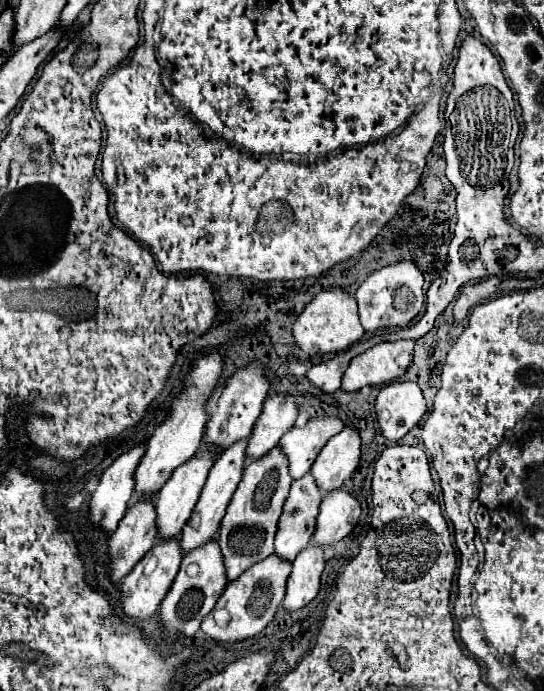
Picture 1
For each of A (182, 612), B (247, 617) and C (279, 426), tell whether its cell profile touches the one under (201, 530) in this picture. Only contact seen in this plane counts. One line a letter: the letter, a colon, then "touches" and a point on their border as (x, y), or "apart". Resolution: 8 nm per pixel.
A: touches (201, 545)
B: apart
C: touches (245, 450)

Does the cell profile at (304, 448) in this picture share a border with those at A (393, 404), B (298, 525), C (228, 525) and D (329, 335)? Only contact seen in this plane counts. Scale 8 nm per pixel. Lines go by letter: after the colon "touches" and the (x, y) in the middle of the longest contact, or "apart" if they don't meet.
A: apart
B: touches (302, 476)
C: touches (287, 460)
D: apart

